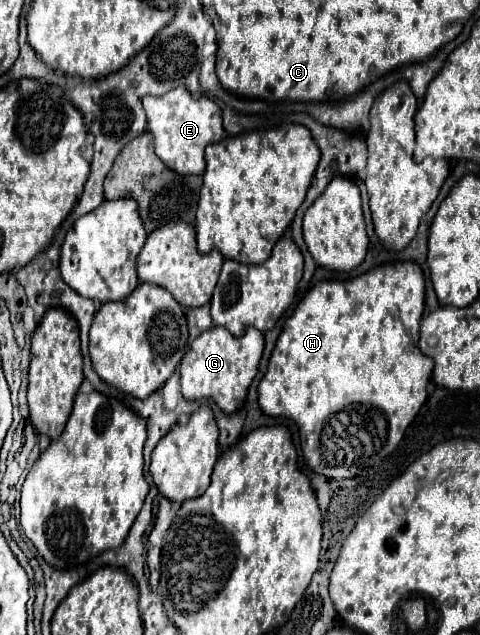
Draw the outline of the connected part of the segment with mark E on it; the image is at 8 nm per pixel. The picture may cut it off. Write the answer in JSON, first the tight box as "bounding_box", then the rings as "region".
{"bounding_box":[143,86,225,174],"region":[[[185,86],[173,88],[163,96],[145,96],[143,108],[147,112],[147,130],[155,138],[155,154],[177,174],[203,174],[205,146],[219,142],[225,134],[219,106],[205,98],[193,96]]]}

